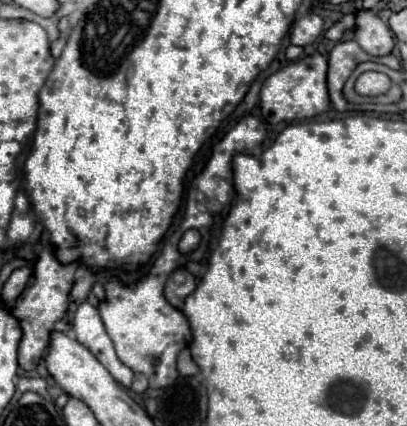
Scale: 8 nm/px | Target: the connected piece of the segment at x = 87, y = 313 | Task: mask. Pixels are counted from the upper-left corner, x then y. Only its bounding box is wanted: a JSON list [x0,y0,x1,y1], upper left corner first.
[72,303,134,387]

